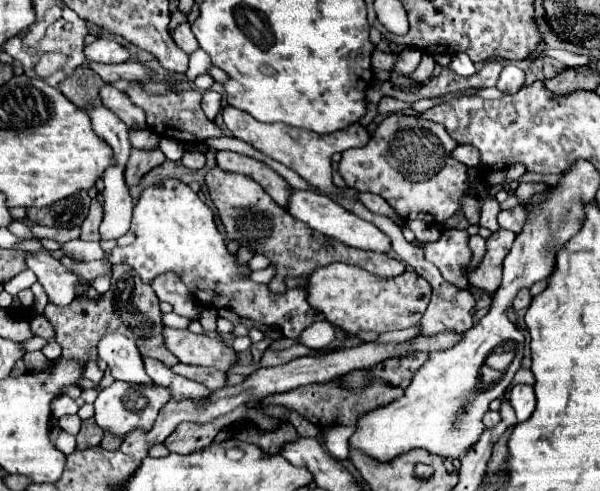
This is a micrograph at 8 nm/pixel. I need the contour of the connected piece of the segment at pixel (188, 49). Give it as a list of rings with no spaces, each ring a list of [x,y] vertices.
[[[182,21],[182,23],[174,29],[172,39],[176,41],[176,45],[178,45],[184,53],[192,53],[192,51],[198,49],[198,41],[194,39],[194,33],[192,33],[188,21]]]

